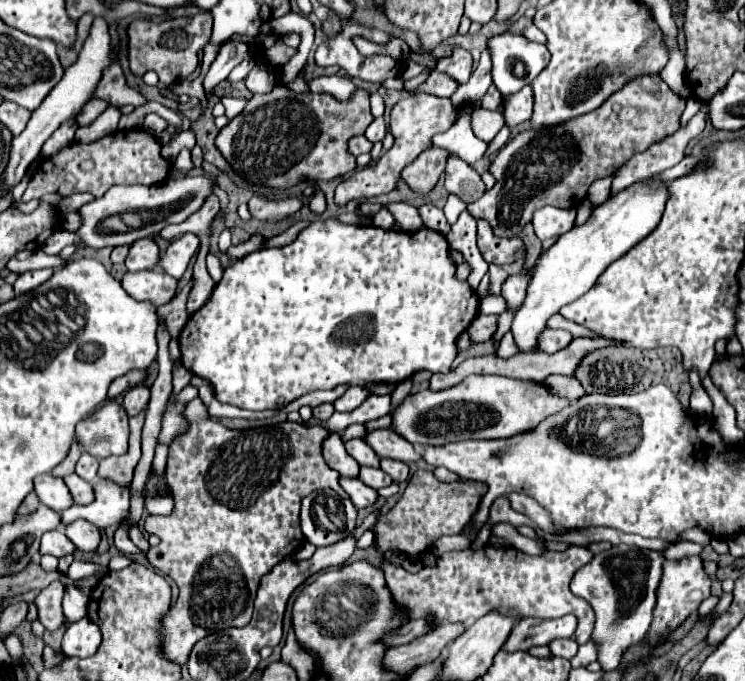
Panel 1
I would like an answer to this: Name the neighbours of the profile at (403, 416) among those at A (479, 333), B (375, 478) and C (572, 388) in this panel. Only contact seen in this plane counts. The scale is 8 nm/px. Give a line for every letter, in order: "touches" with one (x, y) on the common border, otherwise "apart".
A: apart
B: apart
C: touches (555, 393)

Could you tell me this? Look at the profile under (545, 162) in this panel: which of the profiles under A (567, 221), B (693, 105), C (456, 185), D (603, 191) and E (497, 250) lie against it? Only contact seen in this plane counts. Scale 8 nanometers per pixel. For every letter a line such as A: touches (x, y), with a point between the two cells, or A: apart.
A: touches (551, 205)
B: touches (681, 114)
C: touches (478, 199)
D: touches (595, 180)
E: touches (493, 230)

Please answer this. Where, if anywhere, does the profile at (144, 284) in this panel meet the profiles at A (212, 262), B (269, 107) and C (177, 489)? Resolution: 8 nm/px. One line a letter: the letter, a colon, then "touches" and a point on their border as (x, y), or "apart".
A: apart
B: apart
C: apart

